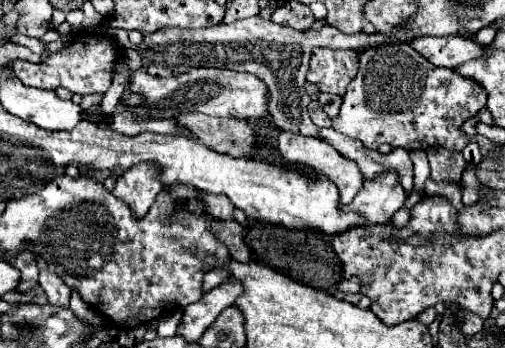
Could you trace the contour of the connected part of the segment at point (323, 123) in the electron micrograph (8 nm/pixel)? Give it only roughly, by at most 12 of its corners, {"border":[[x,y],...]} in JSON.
{"border":[[320,102],[308,104],[308,114],[318,128],[332,128]]}

